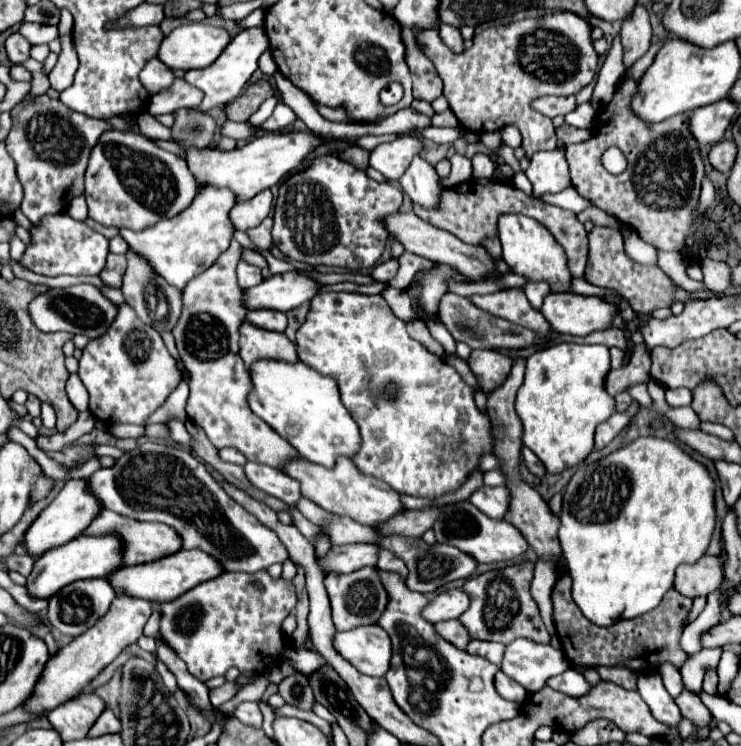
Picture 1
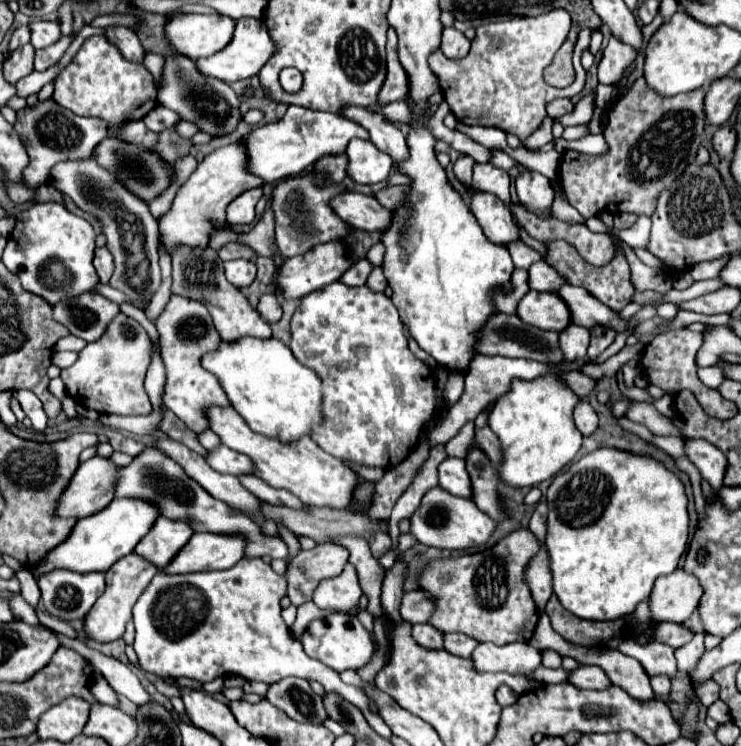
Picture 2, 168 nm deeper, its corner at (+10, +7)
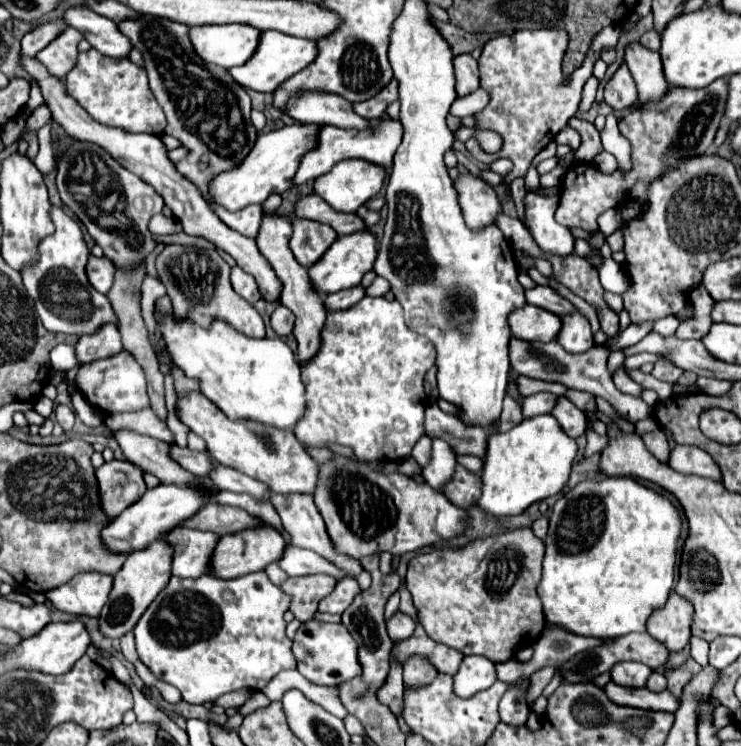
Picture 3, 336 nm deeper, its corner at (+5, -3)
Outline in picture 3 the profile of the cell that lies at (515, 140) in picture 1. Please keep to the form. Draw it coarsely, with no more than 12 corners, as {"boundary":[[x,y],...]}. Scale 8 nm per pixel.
{"boundary":[[524,177],[516,178],[510,191],[516,205],[518,218],[525,226]]}

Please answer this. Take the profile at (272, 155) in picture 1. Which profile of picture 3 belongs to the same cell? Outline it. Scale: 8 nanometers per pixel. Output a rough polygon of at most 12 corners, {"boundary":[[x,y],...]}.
{"boundary":[[400,121],[364,131],[322,127],[320,145],[302,157],[294,185],[338,161],[364,159],[390,169]]}

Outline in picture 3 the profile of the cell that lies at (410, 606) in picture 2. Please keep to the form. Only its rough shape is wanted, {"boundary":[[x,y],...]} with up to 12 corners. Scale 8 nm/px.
{"boundary":[[392,615],[386,621],[394,643],[414,633],[414,621],[408,615]]}

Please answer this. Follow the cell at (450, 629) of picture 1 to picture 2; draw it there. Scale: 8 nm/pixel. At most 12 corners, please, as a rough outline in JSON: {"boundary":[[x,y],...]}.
{"boundary":[[429,623],[413,625],[413,637],[429,649],[443,647],[443,635]]}

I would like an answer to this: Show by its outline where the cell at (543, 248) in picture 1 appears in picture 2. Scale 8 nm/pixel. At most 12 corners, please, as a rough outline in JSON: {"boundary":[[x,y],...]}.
{"boundary":[[477,193],[471,211],[497,245],[519,241],[519,225],[493,193]]}

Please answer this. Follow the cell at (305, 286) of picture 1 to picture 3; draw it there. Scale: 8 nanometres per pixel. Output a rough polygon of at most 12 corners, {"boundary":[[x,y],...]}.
{"boundary":[[372,231],[338,235],[308,269],[322,293],[360,285],[378,255]]}

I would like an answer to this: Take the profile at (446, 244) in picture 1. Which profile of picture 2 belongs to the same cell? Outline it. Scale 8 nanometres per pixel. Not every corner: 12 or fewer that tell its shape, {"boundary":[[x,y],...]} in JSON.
{"boundary":[[343,193],[333,211],[355,229],[379,231],[393,211],[375,197]]}

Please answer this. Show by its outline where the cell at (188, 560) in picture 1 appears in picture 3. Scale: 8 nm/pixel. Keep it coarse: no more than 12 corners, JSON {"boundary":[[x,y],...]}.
{"boundary":[[270,525],[224,535],[214,577],[234,579],[278,563],[286,539]]}

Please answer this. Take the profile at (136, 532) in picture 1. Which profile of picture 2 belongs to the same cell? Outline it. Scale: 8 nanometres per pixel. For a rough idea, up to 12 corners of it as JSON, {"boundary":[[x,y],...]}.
{"boundary":[[157,517],[135,555],[163,567],[193,529],[185,521]]}

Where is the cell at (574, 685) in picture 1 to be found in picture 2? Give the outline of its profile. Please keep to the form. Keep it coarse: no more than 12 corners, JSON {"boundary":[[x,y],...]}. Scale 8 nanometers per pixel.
{"boundary":[[583,665],[567,677],[577,689],[607,689],[611,681],[597,665]]}

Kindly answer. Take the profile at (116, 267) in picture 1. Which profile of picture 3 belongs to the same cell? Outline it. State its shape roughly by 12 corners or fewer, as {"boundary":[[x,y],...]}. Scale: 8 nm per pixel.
{"boundary":[[106,257],[86,263],[90,285],[108,293],[114,281],[114,265]]}

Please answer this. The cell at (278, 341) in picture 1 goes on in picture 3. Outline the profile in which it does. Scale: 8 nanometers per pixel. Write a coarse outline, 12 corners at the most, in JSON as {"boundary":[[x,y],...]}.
{"boundary":[[166,245],[156,271],[174,315],[214,317],[248,337],[264,321],[230,285],[230,265],[196,245]]}

